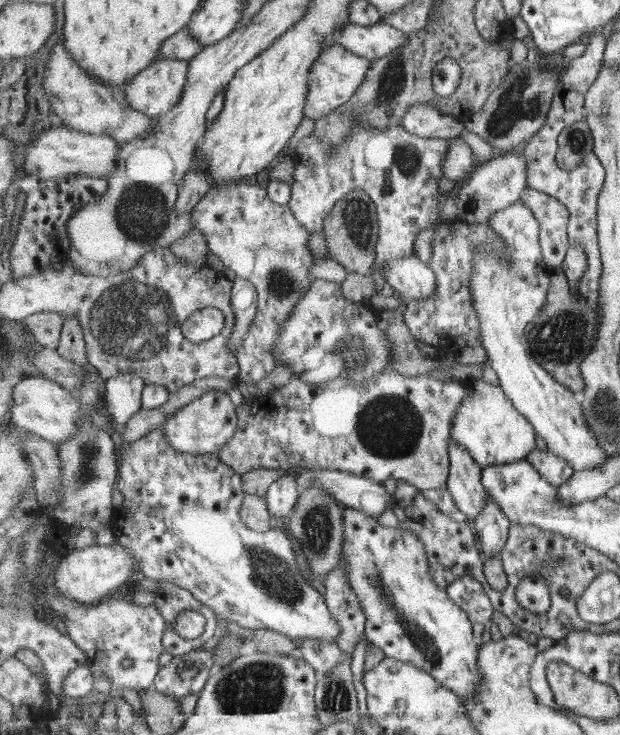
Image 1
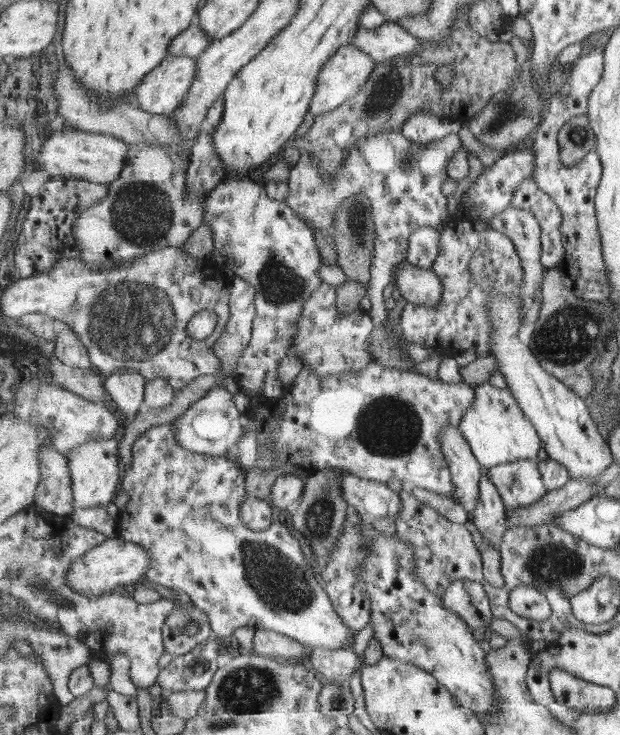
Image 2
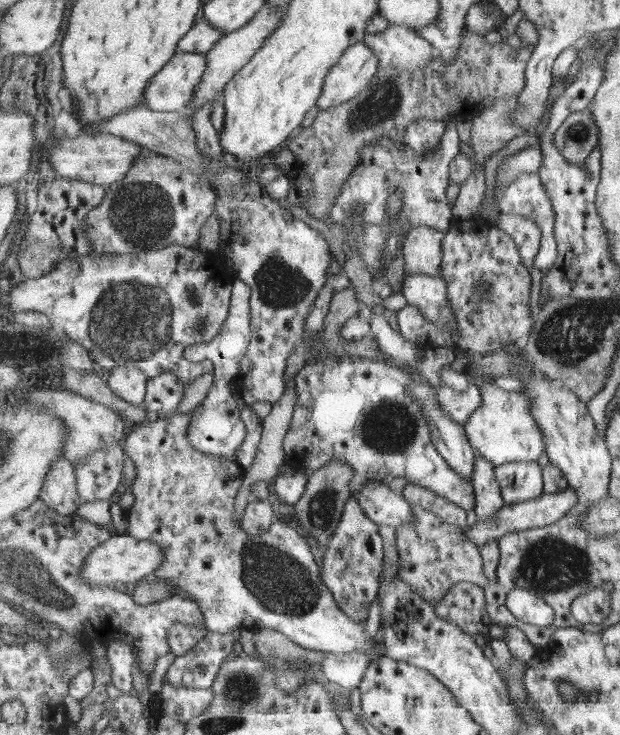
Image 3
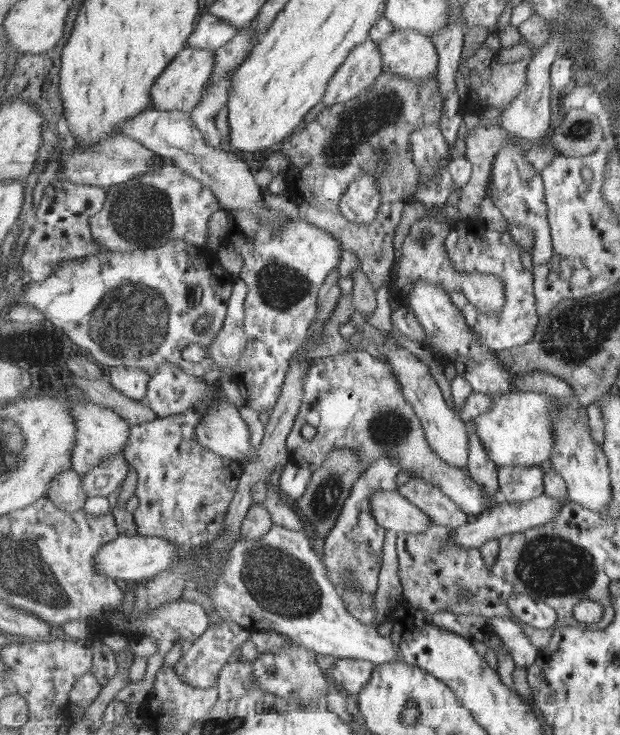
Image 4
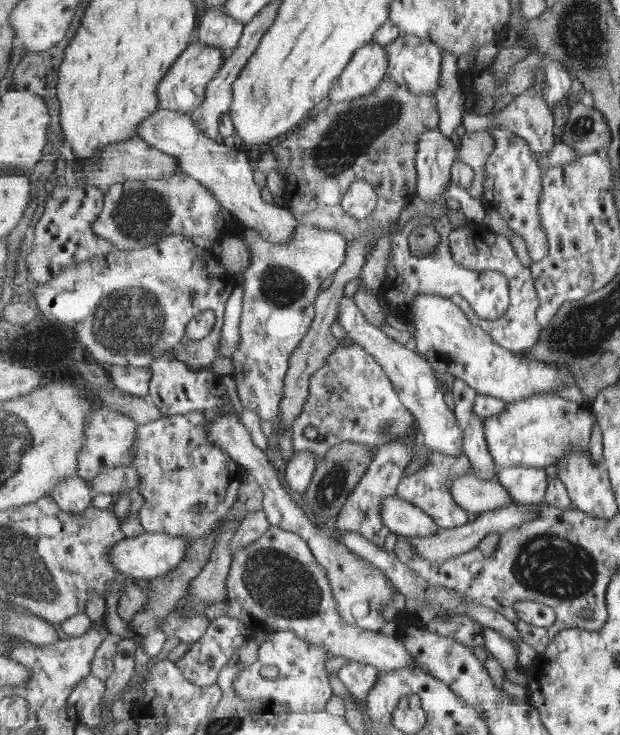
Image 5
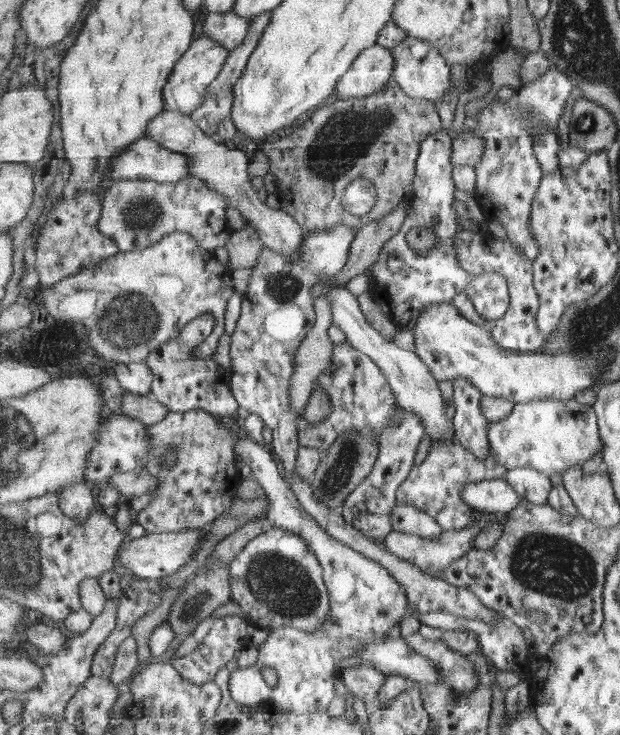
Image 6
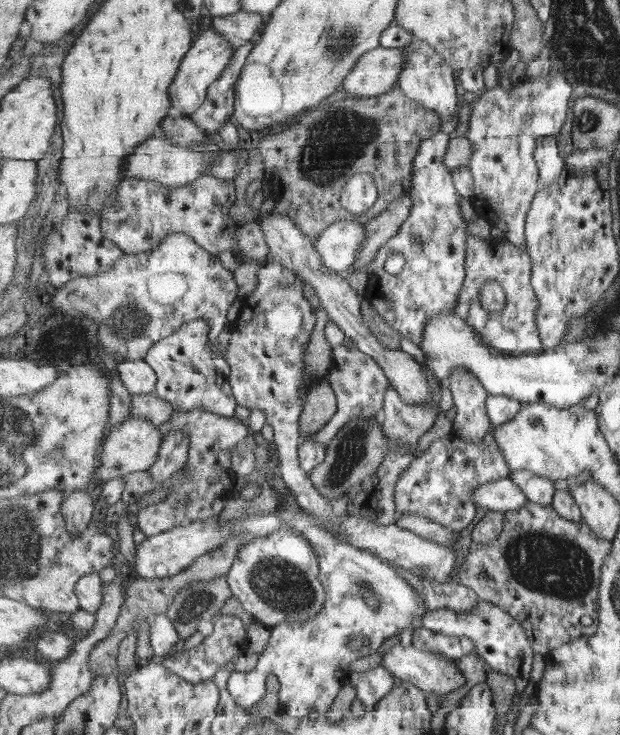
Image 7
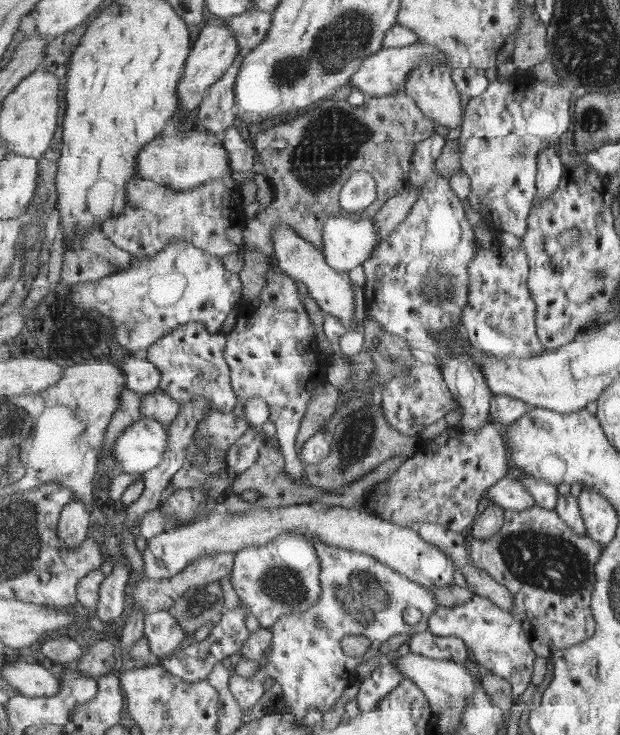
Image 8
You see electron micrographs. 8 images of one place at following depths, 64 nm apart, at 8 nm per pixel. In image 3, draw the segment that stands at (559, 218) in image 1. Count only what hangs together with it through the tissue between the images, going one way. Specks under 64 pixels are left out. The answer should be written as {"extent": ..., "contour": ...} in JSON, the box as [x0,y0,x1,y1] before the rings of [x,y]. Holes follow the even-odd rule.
{"extent":[499,174,559,270],"contour":[[[526,174],[519,176],[518,180],[515,180],[507,186],[505,192],[499,194],[499,210],[504,213],[517,213],[523,214],[527,217],[531,217],[537,221],[538,226],[542,229],[542,248],[539,249],[539,254],[535,258],[535,266],[539,270],[547,269],[552,270],[557,258],[559,258],[559,246],[558,238],[555,233],[555,209],[551,198],[546,193],[546,188],[543,186],[540,180],[540,174]]]}

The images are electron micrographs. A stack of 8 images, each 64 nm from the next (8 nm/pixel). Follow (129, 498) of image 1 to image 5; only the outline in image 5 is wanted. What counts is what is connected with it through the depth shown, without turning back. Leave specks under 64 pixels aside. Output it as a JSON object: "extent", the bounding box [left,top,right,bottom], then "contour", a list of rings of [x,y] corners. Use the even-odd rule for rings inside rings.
{"extent":[133,411,419,671],"contour":[[[193,411],[163,416],[157,421],[137,427],[137,439],[133,445],[133,450],[137,453],[133,459],[133,467],[141,476],[137,494],[144,497],[144,504],[137,514],[145,533],[183,536],[192,543],[199,540],[199,536],[209,534],[209,530],[214,528],[214,523],[219,524],[220,518],[233,506],[239,494],[239,486],[245,478],[245,469],[225,450],[209,441],[209,423],[210,415],[203,411]],[[271,526],[259,540],[237,549],[233,555],[225,596],[229,617],[237,618],[235,610],[247,612],[250,629],[269,633],[289,630],[329,655],[370,664],[380,671],[419,667],[397,636],[383,636],[344,620],[326,566],[319,562],[301,535]]]}

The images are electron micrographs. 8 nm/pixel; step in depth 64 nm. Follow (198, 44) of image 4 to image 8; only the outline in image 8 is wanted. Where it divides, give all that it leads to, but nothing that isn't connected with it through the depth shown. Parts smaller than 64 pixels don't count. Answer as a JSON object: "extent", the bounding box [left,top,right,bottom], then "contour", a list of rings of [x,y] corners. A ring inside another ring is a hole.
{"extent":[227,8,275,51],"contour":[[[253,8],[227,19],[231,32],[235,34],[235,38],[239,42],[239,48],[251,51],[263,43],[263,39],[267,37],[267,33],[273,25],[273,15],[275,15],[275,9],[265,12],[265,10]]]}

